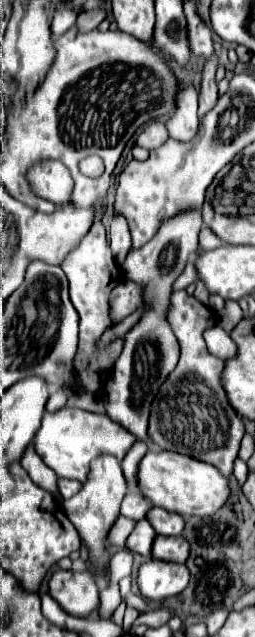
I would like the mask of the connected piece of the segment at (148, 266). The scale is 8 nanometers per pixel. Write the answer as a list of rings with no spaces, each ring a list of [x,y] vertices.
[[[198,210],[174,216],[174,220],[166,220],[166,224],[162,224],[154,240],[150,240],[138,250],[130,250],[124,262],[126,278],[142,286],[142,300],[146,304],[146,310],[122,338],[124,348],[114,364],[110,380],[104,386],[106,396],[102,396],[102,400],[110,420],[118,422],[122,428],[126,428],[130,434],[136,436],[136,442],[122,460],[122,470],[132,490],[136,488],[134,472],[138,472],[138,460],[142,460],[142,456],[150,448],[148,438],[150,404],[154,402],[162,382],[178,364],[178,340],[170,328],[170,322],[166,320],[166,312],[170,306],[172,284],[182,274],[186,262],[198,250],[198,228],[202,228],[202,216]]]

